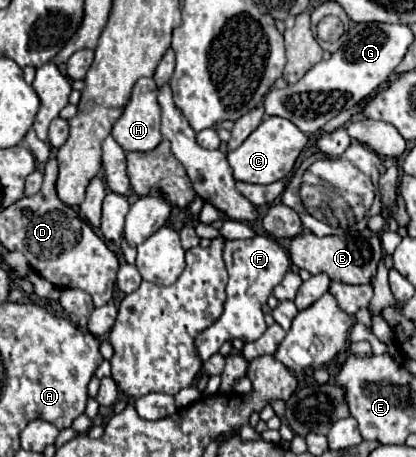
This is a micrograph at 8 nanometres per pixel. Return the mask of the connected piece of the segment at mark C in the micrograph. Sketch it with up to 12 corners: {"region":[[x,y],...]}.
{"region":[[264,117],[228,153],[234,179],[286,179],[306,143],[292,121]]}

